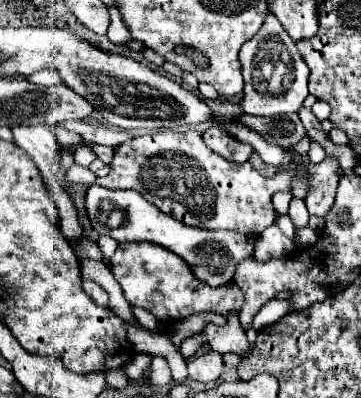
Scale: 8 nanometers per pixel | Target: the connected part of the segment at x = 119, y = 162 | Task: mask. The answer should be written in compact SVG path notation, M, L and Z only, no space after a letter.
M188 130L184 134L178 132L162 132L162 134L146 134L132 140L126 140L124 144L114 148L114 158L110 162L110 174L104 178L98 178L96 184L106 188L132 188L140 192L148 202L158 206L162 212L170 214L172 218L198 228L218 230L238 230L242 234L262 234L264 228L268 228L274 222L274 206L272 206L272 194L278 190L286 190L286 174L276 174L272 178L264 178L258 174L250 162L246 164L234 164L222 160L216 152L212 152L204 142L202 134L198 130Z

